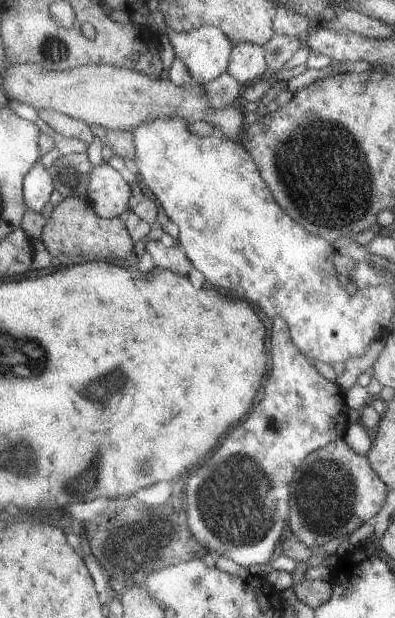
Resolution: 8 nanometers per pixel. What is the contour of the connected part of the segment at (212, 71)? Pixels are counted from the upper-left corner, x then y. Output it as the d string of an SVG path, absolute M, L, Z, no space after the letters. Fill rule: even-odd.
M200 26L170 37L176 59L180 59L196 84L205 84L226 71L232 44L220 29Z

